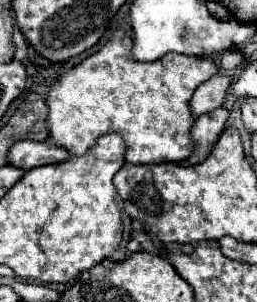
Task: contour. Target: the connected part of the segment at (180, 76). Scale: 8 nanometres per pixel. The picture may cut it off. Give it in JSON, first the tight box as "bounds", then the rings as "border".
{"bounds":[47,35,217,165],"border":[[[123,35],[123,39],[113,39],[103,45],[101,51],[89,55],[83,63],[63,73],[63,79],[55,81],[49,97],[49,117],[47,127],[51,141],[65,147],[71,155],[83,155],[95,145],[95,141],[105,133],[119,133],[125,139],[127,151],[125,161],[133,165],[153,165],[153,163],[177,163],[193,153],[191,127],[195,117],[191,115],[189,101],[195,89],[217,73],[217,65],[205,57],[187,57],[181,53],[165,53],[163,59],[141,63],[133,59],[133,39]]]}

